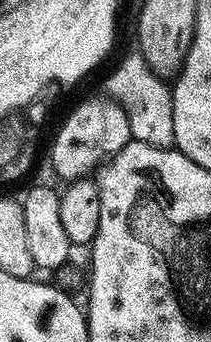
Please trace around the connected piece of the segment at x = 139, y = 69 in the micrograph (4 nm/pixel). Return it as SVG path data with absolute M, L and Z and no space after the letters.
M141 55L124 58L107 79L106 89L105 92L117 99L128 115L133 140L143 141L157 149L169 149L174 145L174 99L171 86L147 67Z

